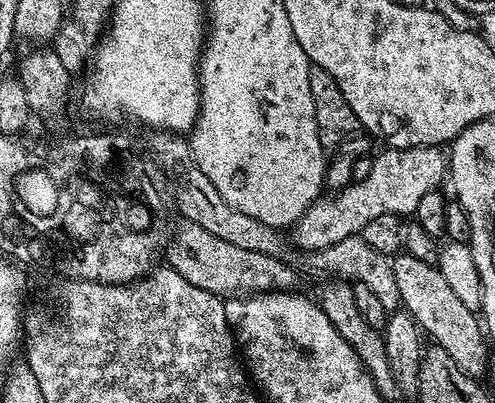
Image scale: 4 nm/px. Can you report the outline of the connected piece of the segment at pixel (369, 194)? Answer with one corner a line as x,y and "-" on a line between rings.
385,147
384,152
375,153
372,169
366,178
350,183
348,187
339,189
335,193
333,200
321,198
315,200
309,208
302,214
302,218
296,221
291,229
290,240
296,244
301,253
322,250
324,247
334,246
344,238
351,235
361,235
364,228
374,218
379,218
381,214
394,214
401,218
406,214
415,213
419,200
431,192
437,191
441,187
440,183
445,183
446,173
449,171
448,156
439,147
435,148
389,148

